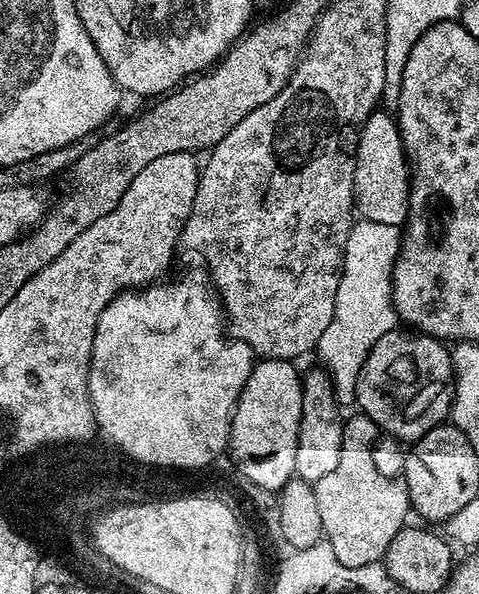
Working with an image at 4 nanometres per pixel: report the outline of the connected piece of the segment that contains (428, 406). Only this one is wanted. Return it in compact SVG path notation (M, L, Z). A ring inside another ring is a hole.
M396 328L371 348L358 374L355 398L360 413L367 415L378 431L386 430L412 444L450 417L454 381L451 350L442 339Z

